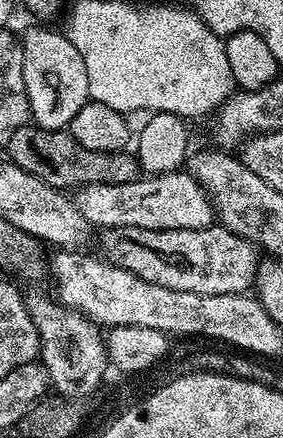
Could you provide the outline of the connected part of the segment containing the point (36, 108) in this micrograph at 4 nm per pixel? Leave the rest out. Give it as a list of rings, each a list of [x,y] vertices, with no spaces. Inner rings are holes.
[[[33,25],[37,27],[29,27],[25,31],[25,35],[20,36],[21,48],[23,49],[23,81],[27,85],[27,97],[29,98],[29,113],[32,122],[38,127],[47,129],[48,131],[63,131],[68,128],[70,121],[75,117],[75,113],[79,113],[79,109],[83,109],[85,103],[90,102],[89,82],[87,81],[87,65],[83,65],[83,53],[79,53],[79,49],[75,49],[75,45],[71,45],[71,41],[60,30],[52,31],[49,25]]]

